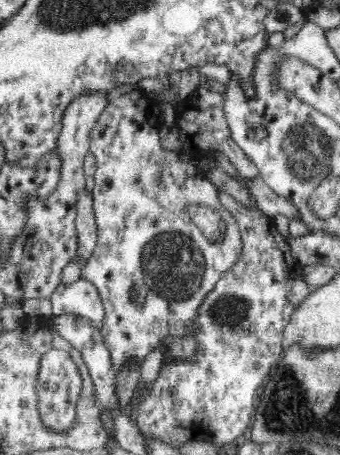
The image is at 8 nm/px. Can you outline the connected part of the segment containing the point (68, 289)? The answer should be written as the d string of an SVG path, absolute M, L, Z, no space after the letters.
M84 278L72 284L59 284L50 296L52 314L74 314L79 318L86 318L87 322L97 330L102 330L103 318L106 315L103 301L97 288Z

